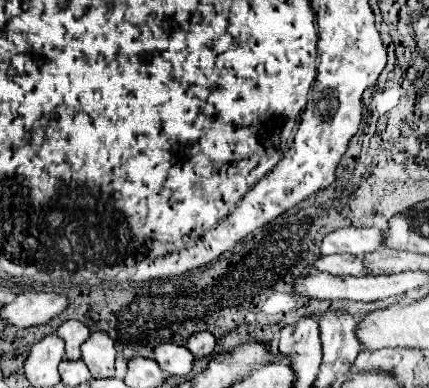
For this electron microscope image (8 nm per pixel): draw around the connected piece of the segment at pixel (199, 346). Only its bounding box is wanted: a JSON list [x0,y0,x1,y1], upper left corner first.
[186,332,216,358]

